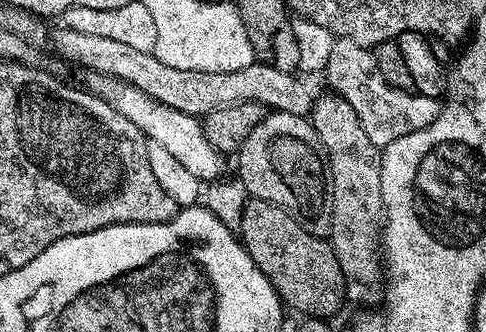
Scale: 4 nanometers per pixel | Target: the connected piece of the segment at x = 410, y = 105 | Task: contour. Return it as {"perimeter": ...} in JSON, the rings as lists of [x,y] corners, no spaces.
{"perimeter":[[[337,38],[333,42],[330,59],[326,61],[322,75],[328,78],[332,86],[329,88],[343,97],[354,113],[358,113],[358,121],[362,121],[366,137],[370,137],[370,141],[374,141],[374,145],[381,149],[398,141],[398,137],[406,137],[406,133],[418,133],[418,129],[426,129],[426,125],[438,117],[442,106],[440,99],[389,85],[386,77],[378,73],[378,65],[374,65],[371,50],[349,39]]]}

